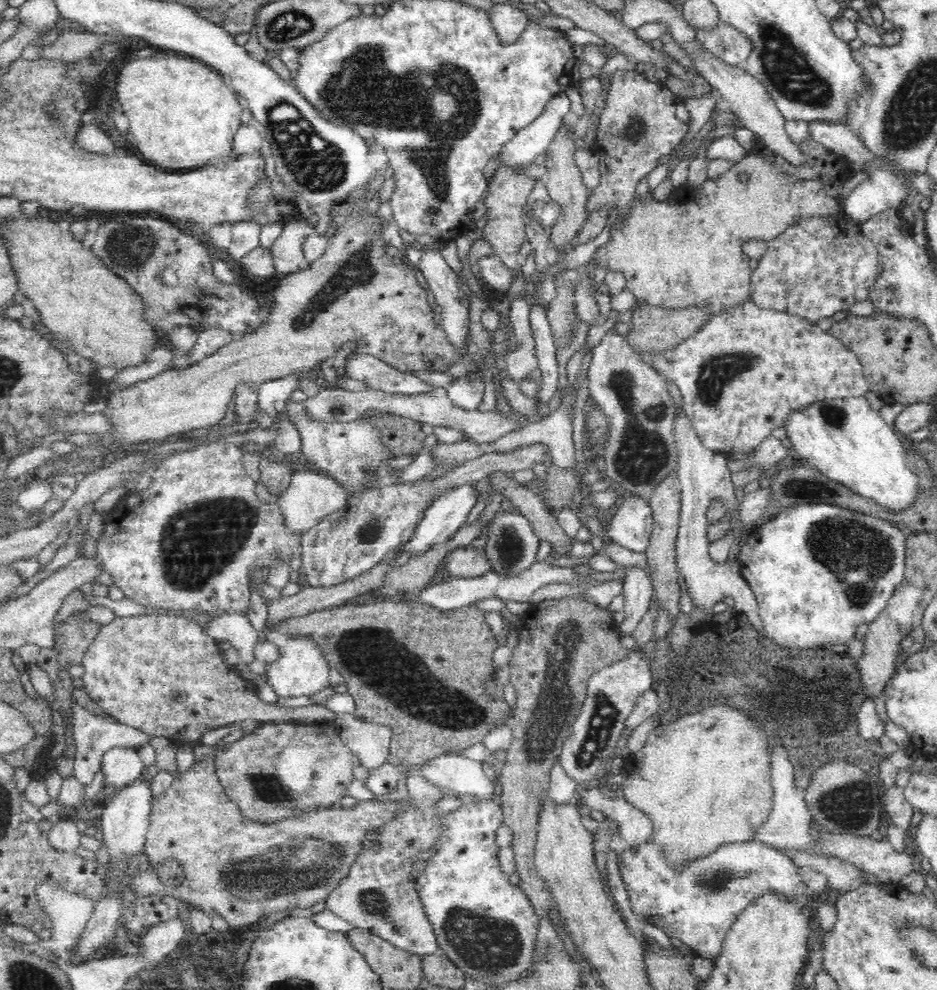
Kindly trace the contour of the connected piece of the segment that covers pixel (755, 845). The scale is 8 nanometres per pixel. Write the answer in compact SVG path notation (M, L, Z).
M648 840L645 843L642 843L639 846L637 853L632 853L632 851L628 851L628 847L623 846L621 850L623 853L621 854L619 868L621 868L621 876L628 895L630 896L630 905L632 906L632 910L634 910L636 914L642 914L648 923L661 928L670 938L678 938L678 940L681 940L686 944L686 948L692 951L695 956L702 959L716 960L716 958L720 956L722 944L726 938L728 929L732 926L732 923L738 918L738 915L741 912L744 912L750 905L756 904L756 900L758 900L758 898L762 898L764 894L773 894L773 896L777 896L777 898L781 898L781 900L786 900L789 904L795 902L799 908L806 908L806 905L808 904L808 895L805 893L805 884L803 884L803 878L801 877L801 867L791 860L784 851L768 846L759 840L722 845L716 852L710 853L710 856L690 861L689 865L684 867L681 871L674 871L674 867L670 867L670 865L668 865L668 861L666 861L664 853L660 851L660 847L658 847L658 845L654 844L654 841Z

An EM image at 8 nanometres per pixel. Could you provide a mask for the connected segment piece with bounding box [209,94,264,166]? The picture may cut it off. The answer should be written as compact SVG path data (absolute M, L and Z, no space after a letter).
M237 95L240 106L243 108L241 114L241 127L236 132L233 139L233 148L228 155L221 155L220 158L211 159L210 164L214 166L228 166L238 158L250 156L250 154L260 154L262 141L264 139L261 124L254 118L254 115L246 107L246 99L242 95Z

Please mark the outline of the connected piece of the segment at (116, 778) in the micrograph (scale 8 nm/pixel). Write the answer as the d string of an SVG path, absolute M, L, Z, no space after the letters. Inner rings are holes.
M114 748L102 760L103 790L112 787L119 791L142 776L145 766L135 748Z

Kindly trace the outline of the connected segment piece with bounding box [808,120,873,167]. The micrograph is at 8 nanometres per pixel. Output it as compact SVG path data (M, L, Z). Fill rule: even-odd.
M810 120L809 137L817 144L842 156L850 163L863 167L873 160L873 155L846 124L833 120Z

